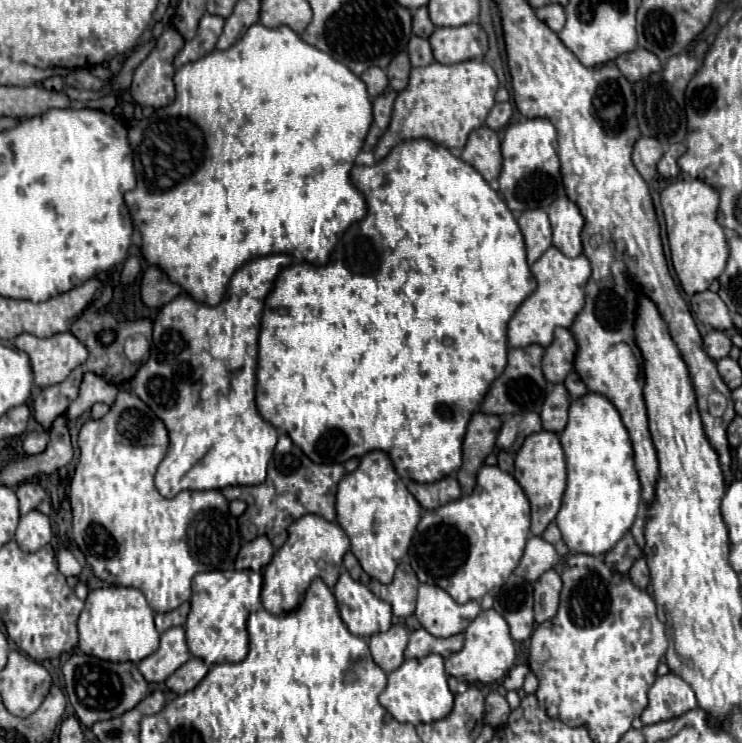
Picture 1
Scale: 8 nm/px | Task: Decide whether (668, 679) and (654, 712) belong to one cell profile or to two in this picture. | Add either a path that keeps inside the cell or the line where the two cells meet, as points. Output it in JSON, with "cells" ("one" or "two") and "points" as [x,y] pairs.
{"cells":"one","points":[[653,707]]}

